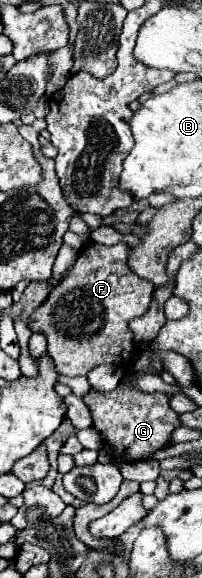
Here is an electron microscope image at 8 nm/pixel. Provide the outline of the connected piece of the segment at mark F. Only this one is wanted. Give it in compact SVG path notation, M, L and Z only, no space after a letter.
M88 243L80 251L70 275L34 311L30 329L46 333L48 353L60 375L86 375L92 367L102 363L130 369L130 363L136 357L130 321L148 313L154 285L150 281L140 281L128 267L128 251L130 245L126 243L114 247Z

